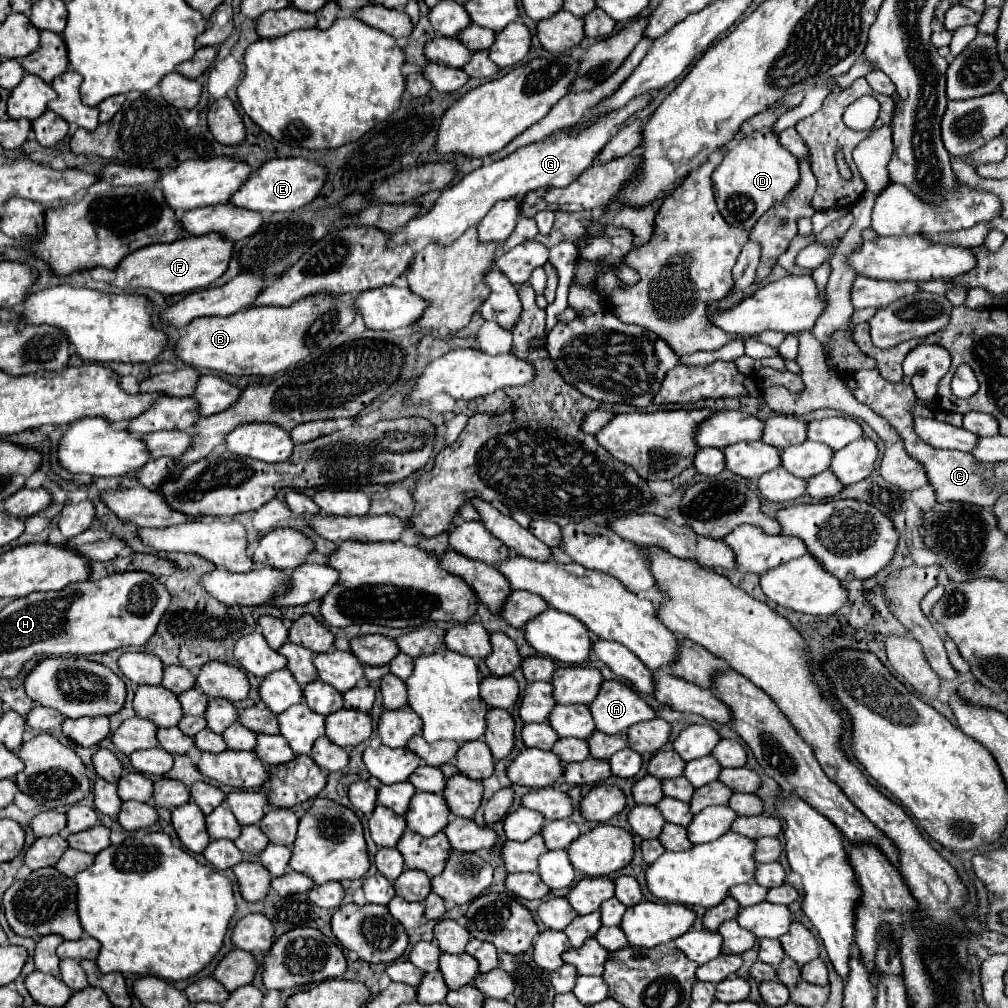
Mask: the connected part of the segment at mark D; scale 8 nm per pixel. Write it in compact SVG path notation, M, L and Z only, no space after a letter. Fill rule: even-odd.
M754 130L724 154L724 160L712 174L712 186L724 220L732 226L752 230L768 208L784 200L798 178L798 160L780 146L778 134L772 130Z

